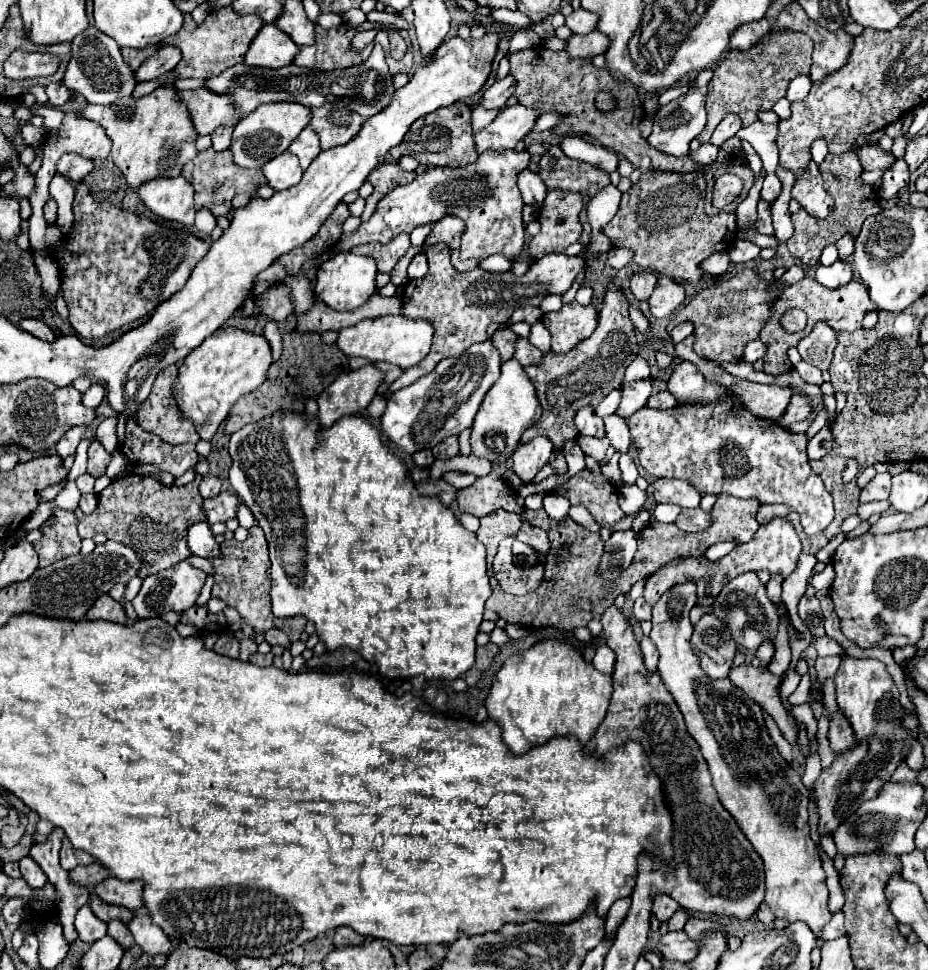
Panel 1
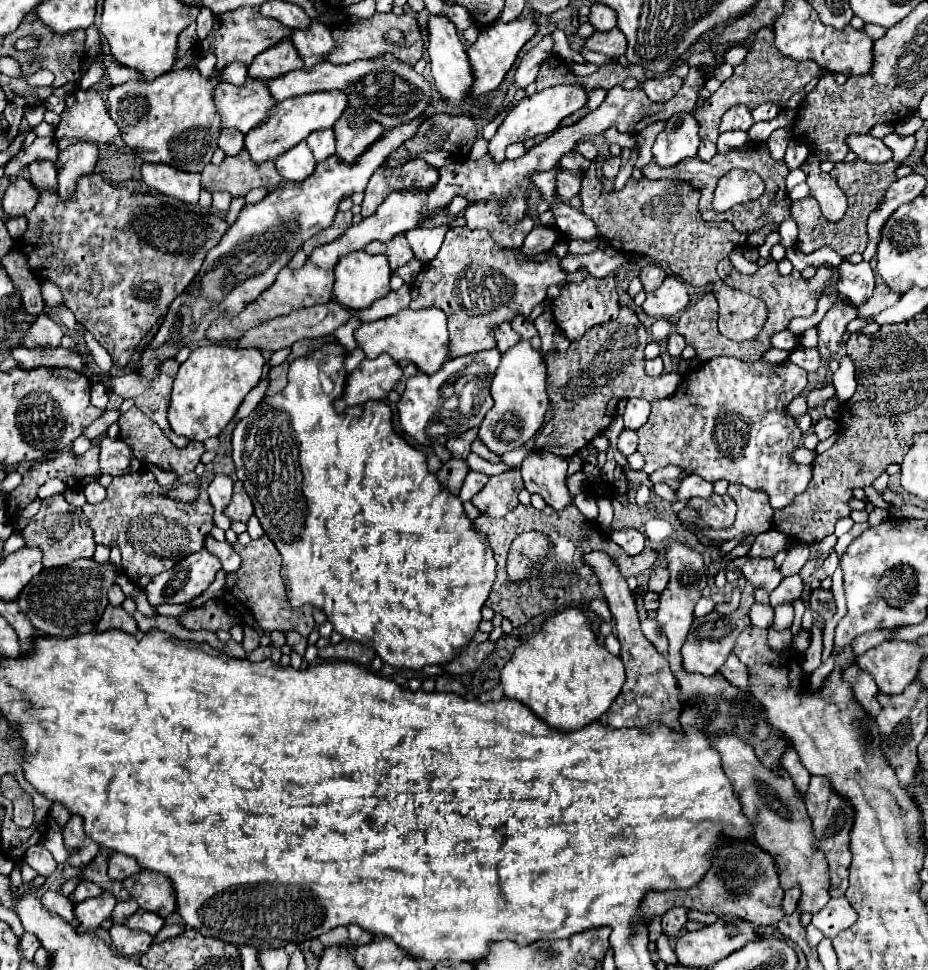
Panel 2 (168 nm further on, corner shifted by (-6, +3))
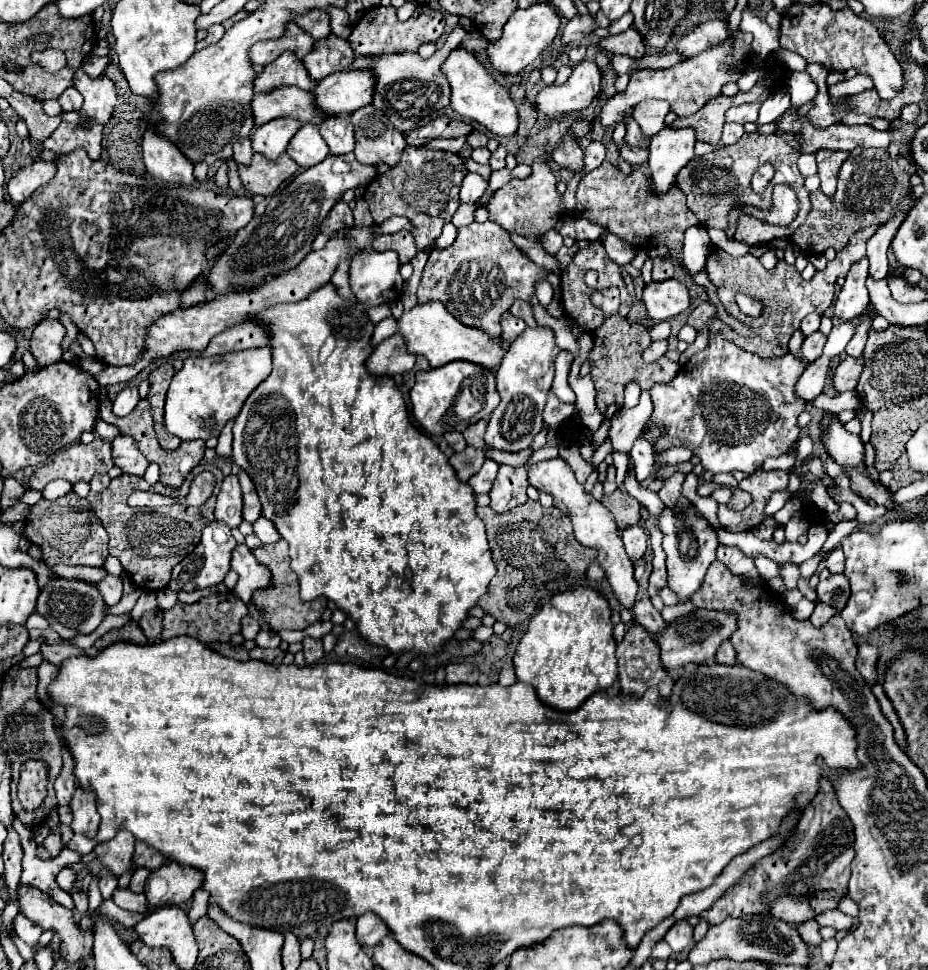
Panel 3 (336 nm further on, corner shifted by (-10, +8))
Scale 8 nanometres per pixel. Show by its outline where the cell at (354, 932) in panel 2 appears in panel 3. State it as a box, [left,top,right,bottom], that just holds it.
[356,914,388,946]

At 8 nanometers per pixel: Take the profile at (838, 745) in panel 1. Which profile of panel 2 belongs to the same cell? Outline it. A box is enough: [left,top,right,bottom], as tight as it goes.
[844,665,878,717]

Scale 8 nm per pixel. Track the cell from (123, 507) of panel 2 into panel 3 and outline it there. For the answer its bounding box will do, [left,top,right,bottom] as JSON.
[88,465,222,592]

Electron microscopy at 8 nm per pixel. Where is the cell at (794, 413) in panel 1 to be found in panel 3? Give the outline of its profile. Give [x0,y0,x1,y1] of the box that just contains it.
[832,356,864,394]

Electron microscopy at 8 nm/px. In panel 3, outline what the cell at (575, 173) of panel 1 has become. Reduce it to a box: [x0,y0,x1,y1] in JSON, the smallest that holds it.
[620,146,648,166]

